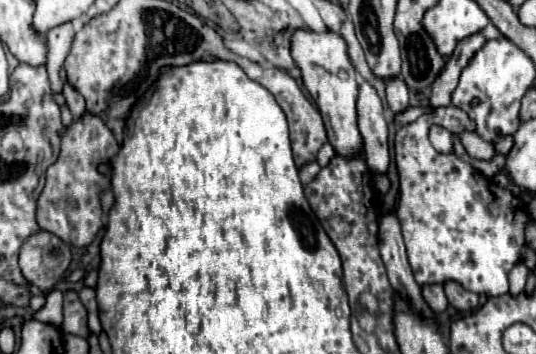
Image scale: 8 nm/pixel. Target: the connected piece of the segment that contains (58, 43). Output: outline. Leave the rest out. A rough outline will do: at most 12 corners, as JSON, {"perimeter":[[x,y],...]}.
{"perimeter":[[72,21],[46,33],[48,77],[54,93],[62,93],[58,77],[72,49]]}

